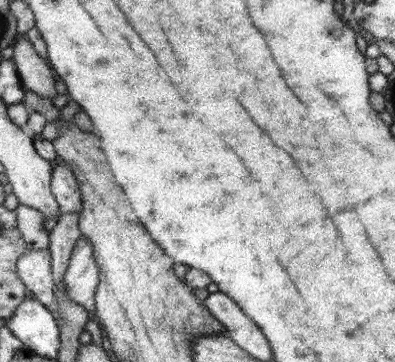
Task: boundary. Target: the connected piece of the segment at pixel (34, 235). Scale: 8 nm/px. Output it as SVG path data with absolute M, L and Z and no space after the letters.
M19 205L17 211L17 228L21 232L28 251L49 250L49 234L43 223L44 214L34 208Z

